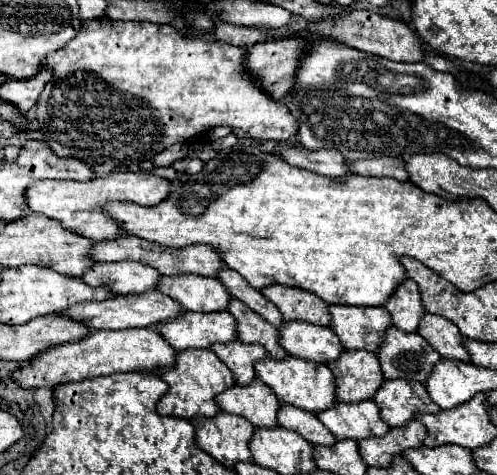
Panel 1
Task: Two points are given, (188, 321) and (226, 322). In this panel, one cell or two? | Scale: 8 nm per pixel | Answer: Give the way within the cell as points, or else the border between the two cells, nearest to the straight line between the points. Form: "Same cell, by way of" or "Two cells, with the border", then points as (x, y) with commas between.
Same cell, by way of (190, 317), (195, 323), (209, 327)

